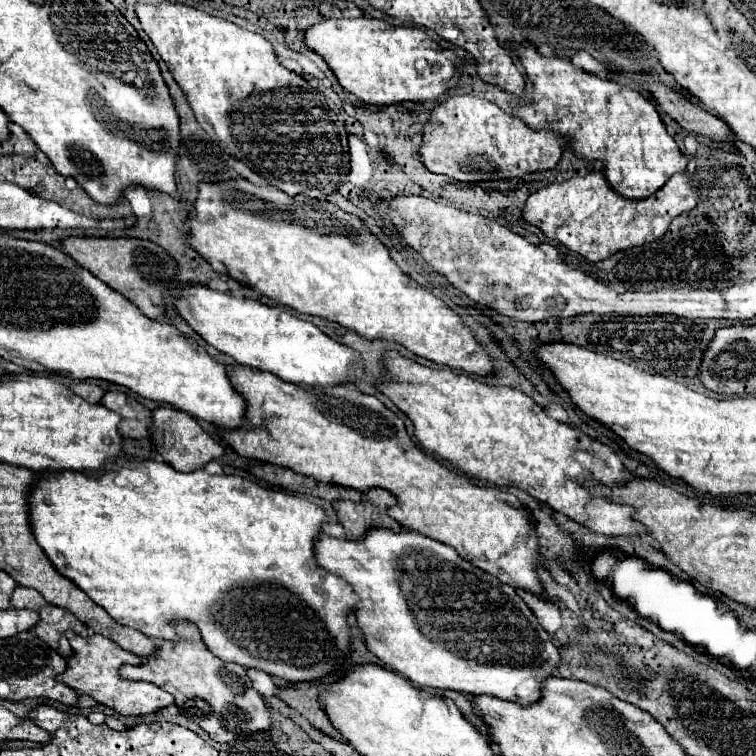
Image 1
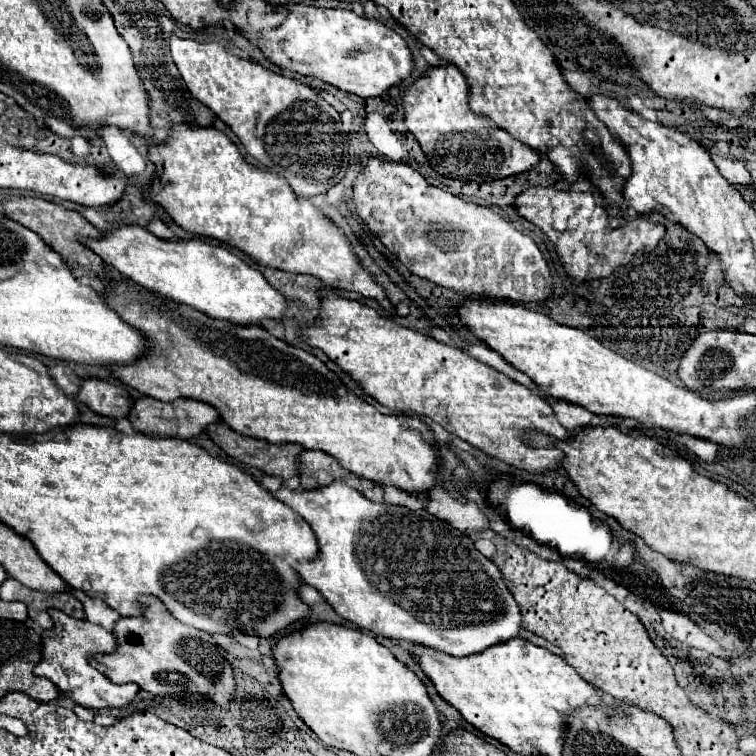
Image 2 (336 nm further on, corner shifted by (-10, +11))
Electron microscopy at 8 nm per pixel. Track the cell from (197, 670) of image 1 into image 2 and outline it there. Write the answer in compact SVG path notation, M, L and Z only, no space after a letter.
M142 595L138 599L140 605L146 607L146 611L138 617L120 617L114 623L112 633L116 635L118 647L112 653L100 653L90 657L90 665L96 667L100 673L104 673L114 683L136 683L142 691L148 691L152 695L170 695L170 693L202 693L212 697L220 707L226 709L230 695L234 693L234 675L230 663L224 659L226 651L204 631L198 631L190 625L180 623L170 615L170 611L150 595Z

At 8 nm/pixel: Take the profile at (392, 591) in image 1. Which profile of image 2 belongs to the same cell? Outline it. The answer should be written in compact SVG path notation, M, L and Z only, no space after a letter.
M344 481L306 491L290 491L282 487L274 497L300 513L318 541L316 559L292 563L292 567L304 583L318 589L334 611L350 623L388 639L422 643L454 657L480 653L494 643L508 641L520 633L522 615L508 585L502 581L498 567L474 549L470 537L450 523L430 515L426 509L410 511L398 505L368 501Z

